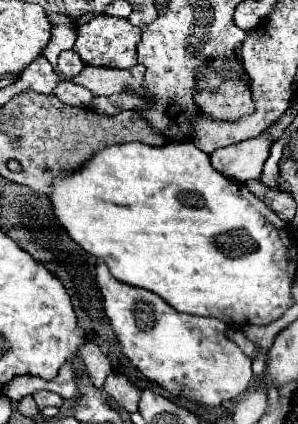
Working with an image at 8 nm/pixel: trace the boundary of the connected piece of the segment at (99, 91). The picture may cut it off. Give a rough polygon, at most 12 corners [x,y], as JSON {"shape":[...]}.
{"shape":[[143,64],[125,70],[87,66],[73,82],[95,96],[141,90]]}

